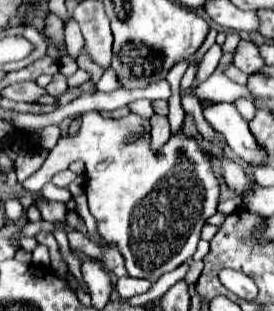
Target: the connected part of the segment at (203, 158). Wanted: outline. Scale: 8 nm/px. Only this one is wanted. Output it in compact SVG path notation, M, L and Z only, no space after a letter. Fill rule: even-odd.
M86 112L82 114L82 126L78 134L74 138L60 138L41 168L23 182L22 186L38 192L51 181L54 174L66 170L75 160L82 160L86 164L84 192L88 196L90 212L96 218L98 234L106 242L112 242L120 248L126 260L126 270L132 278L146 278L154 282L164 272L170 272L192 258L200 240L200 230L206 220L216 214L220 202L220 180L212 170L212 158L192 136L184 136L180 128L180 132L174 132L170 140L158 152L154 152L150 146L150 122L146 118L130 114L126 118L114 120L104 118L98 112ZM130 136L136 136L136 140L128 142Z

